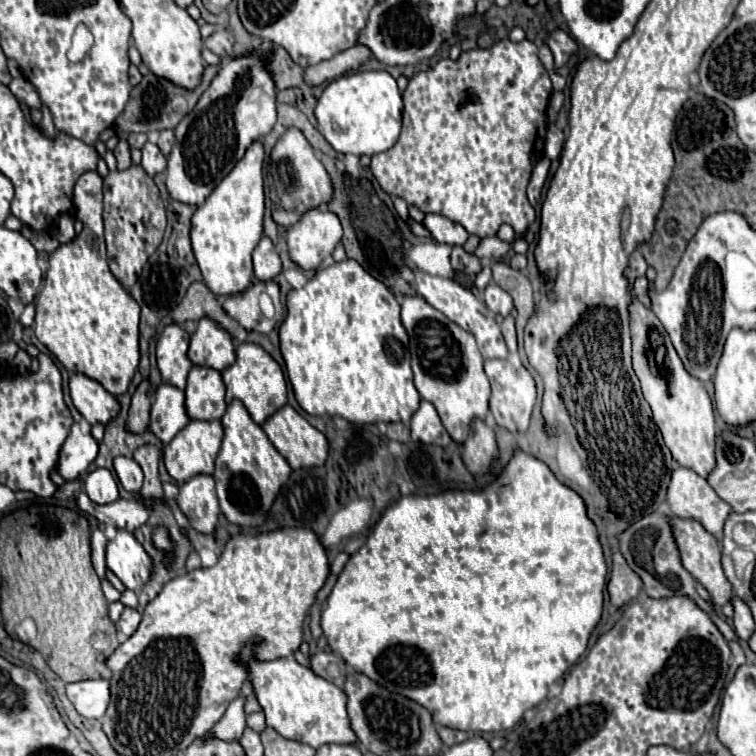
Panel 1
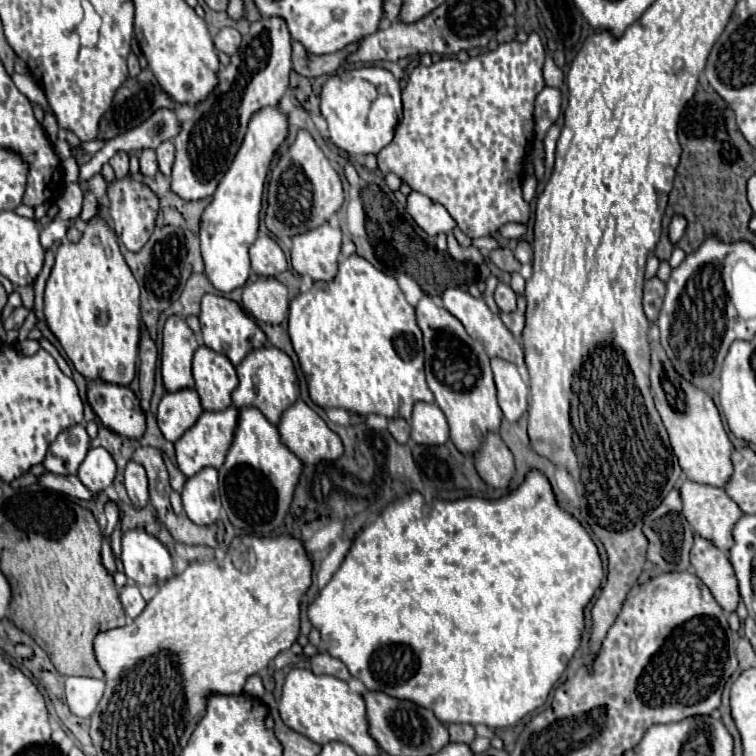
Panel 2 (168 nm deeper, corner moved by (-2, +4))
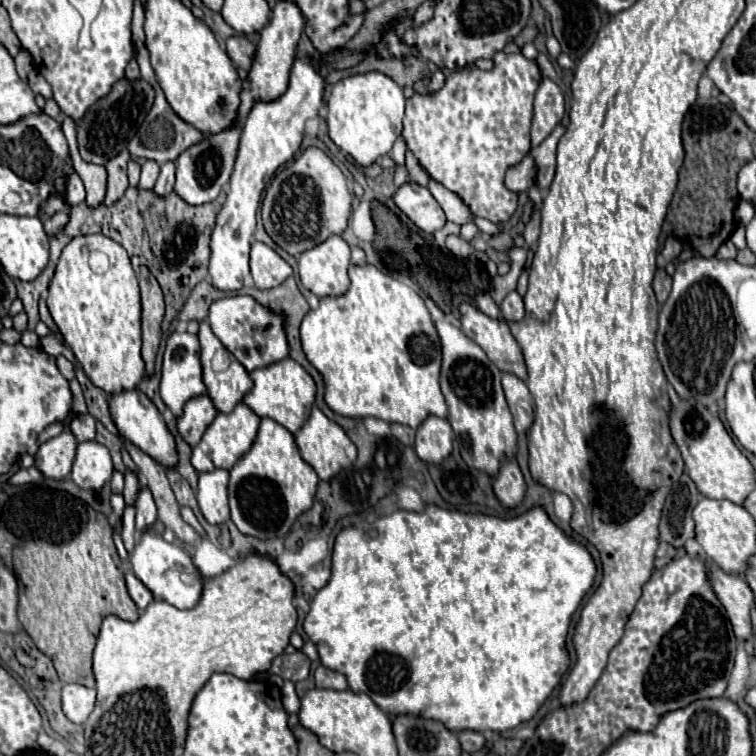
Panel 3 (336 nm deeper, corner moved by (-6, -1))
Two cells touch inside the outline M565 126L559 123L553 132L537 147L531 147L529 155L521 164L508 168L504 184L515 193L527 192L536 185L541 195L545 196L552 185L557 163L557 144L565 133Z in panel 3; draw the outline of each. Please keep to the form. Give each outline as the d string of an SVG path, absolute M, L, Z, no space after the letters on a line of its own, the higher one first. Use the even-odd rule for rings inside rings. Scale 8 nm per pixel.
M559 123L553 132L537 147L531 147L529 156L534 160L536 167L535 185L545 196L552 185L557 163L557 144L565 133L565 126Z
M527 155L521 160L521 164L506 170L504 184L512 192L527 192L532 185L535 185L535 174L536 167L534 160Z

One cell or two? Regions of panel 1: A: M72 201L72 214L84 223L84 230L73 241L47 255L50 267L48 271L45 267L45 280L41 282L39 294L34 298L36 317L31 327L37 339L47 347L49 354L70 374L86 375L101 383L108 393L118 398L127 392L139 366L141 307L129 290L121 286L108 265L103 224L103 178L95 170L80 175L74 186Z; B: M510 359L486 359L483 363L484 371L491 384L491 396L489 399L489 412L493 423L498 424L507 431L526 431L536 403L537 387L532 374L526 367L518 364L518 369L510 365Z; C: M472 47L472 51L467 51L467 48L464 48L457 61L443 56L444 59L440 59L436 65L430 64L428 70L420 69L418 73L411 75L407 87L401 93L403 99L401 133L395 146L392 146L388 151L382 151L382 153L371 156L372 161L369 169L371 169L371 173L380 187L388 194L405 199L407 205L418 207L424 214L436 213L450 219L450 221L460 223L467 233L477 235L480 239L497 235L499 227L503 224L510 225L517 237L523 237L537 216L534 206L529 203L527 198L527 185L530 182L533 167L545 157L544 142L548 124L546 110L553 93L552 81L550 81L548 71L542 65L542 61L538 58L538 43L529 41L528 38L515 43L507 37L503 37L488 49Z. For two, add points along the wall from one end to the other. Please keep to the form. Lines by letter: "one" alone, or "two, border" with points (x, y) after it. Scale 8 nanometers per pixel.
A: one
B: one
C: one

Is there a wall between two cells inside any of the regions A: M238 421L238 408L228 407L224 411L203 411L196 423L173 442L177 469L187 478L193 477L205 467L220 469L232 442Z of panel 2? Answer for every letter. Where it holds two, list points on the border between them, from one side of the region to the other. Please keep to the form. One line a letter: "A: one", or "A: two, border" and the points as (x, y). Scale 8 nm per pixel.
A: one

